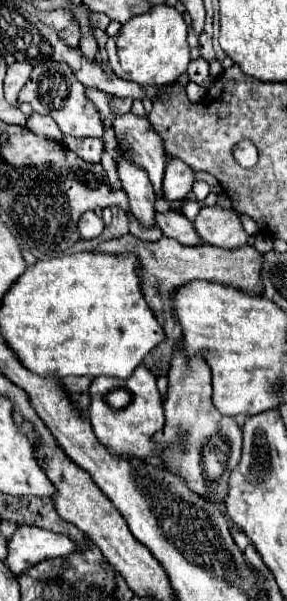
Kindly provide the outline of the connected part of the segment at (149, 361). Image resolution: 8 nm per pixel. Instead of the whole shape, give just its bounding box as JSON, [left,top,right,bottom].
[93,234,263,376]

